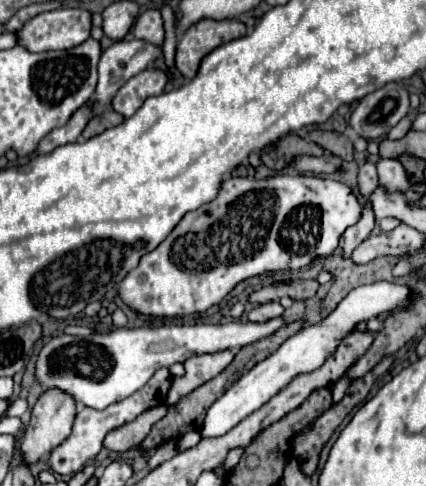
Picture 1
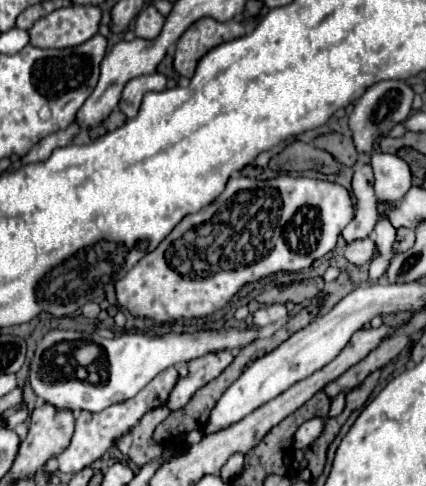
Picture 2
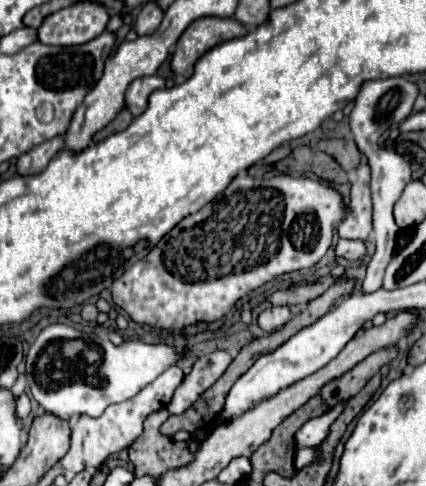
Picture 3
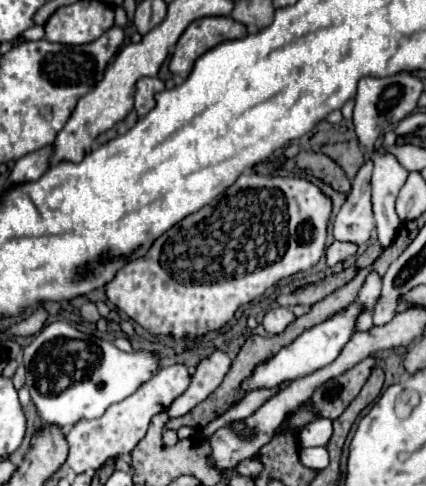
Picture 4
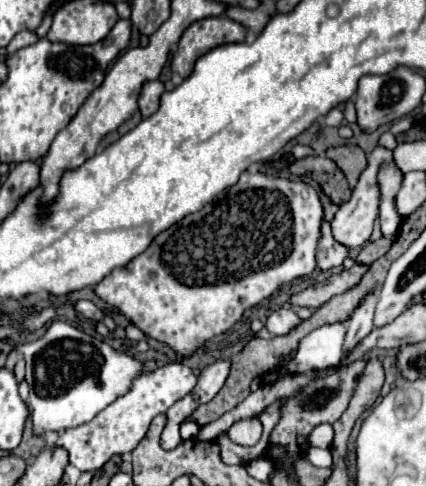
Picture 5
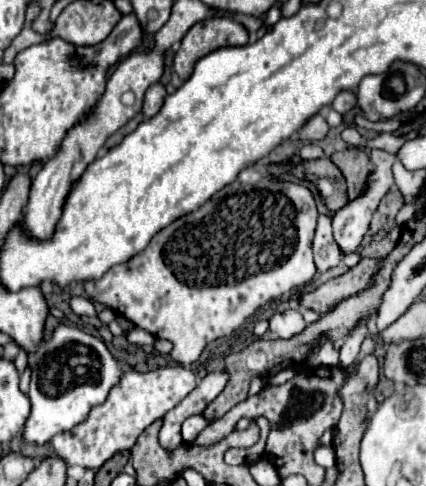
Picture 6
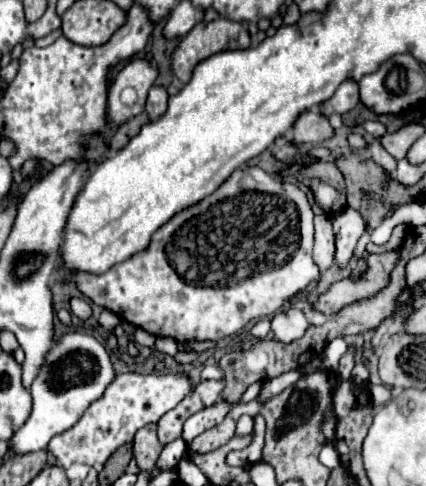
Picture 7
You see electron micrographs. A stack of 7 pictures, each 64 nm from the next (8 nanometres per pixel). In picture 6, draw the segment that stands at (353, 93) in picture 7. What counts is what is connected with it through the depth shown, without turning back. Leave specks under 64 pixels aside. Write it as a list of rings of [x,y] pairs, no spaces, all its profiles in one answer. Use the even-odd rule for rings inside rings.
[[[340,92],[340,94],[336,96],[336,100],[332,102],[332,108],[334,108],[336,112],[340,112],[340,114],[350,112],[354,106],[356,106],[356,98],[354,98],[352,92]]]

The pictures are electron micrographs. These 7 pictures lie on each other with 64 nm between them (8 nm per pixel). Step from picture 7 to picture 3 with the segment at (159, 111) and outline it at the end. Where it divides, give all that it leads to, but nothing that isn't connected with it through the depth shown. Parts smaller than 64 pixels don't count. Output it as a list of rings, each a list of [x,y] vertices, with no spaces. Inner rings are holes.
[[[162,76],[136,78],[126,90],[126,108],[132,112],[132,116],[140,116],[144,112],[144,108],[148,106],[150,92],[160,90],[160,88],[164,88]]]

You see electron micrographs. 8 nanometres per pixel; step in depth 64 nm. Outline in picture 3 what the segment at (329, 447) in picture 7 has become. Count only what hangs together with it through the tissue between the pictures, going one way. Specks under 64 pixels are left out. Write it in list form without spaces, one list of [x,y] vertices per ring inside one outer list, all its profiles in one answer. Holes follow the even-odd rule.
[[[302,448],[302,450],[296,450],[294,466],[300,470],[300,468],[312,464],[312,456],[318,456],[318,450],[316,450],[316,448]]]

